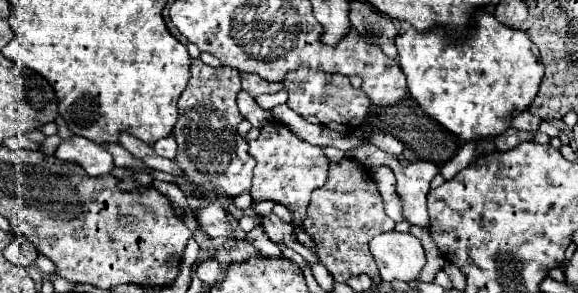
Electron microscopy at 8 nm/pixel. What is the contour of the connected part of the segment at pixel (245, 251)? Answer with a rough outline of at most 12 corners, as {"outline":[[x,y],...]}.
{"outline":[[247,241],[231,247],[233,261],[259,257],[261,253]]}

